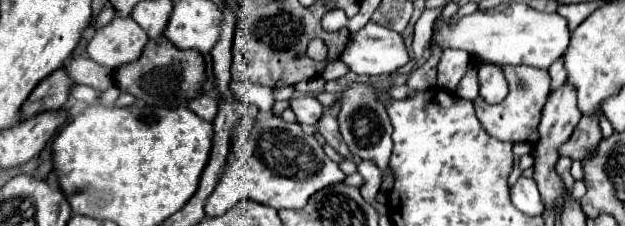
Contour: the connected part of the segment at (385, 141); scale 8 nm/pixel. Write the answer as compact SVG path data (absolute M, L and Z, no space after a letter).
M352 84L346 92L342 92L342 102L344 106L338 114L338 124L348 148L352 150L352 154L360 156L362 160L372 160L382 172L386 172L392 154L392 126L384 106L376 100L374 90L366 84Z

